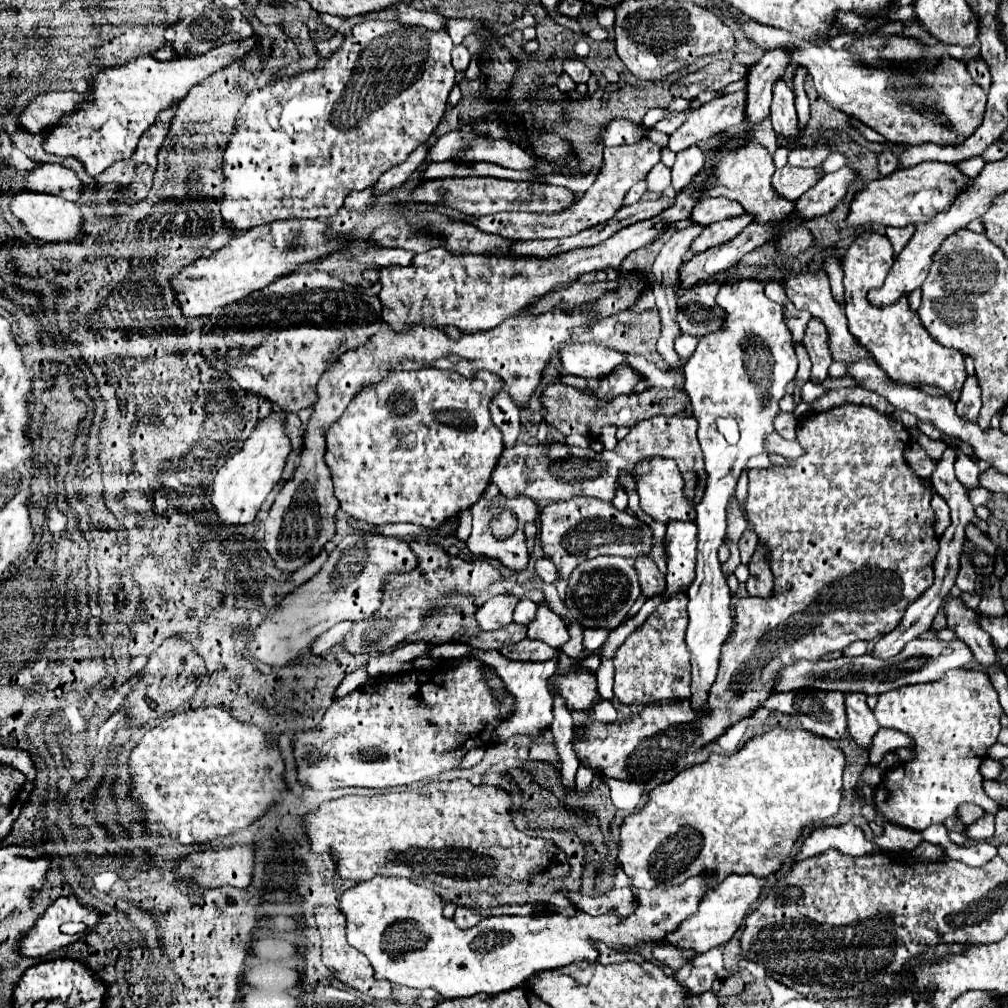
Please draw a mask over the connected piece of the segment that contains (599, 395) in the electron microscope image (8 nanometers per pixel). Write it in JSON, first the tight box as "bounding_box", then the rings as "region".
{"bounding_box":[588,363,642,401],"region":[[[622,363],[610,375],[606,375],[598,381],[598,389],[588,391],[588,393],[592,393],[596,399],[612,401],[618,395],[634,393],[640,383],[642,383],[642,375],[632,365]]]}

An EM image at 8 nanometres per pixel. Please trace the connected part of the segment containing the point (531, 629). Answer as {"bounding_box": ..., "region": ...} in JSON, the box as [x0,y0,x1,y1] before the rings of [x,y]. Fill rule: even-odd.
{"bounding_box":[528,603,570,649],"region":[[[538,603],[534,619],[528,623],[528,637],[540,639],[554,649],[562,647],[570,639],[564,621],[542,603]]]}

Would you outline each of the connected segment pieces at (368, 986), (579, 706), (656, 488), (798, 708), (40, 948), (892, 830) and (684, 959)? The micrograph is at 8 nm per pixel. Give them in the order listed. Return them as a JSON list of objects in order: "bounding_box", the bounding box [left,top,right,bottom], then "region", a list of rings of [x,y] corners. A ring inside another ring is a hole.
[{"bounding_box":[314,905,392,999],"region":[[[318,905],[314,907],[314,919],[318,925],[318,933],[322,937],[322,961],[324,965],[334,973],[338,981],[344,985],[364,993],[370,999],[388,999],[392,985],[386,985],[386,981],[374,981],[374,969],[370,969],[370,963],[362,953],[352,949],[346,941],[346,921],[342,921],[342,915],[334,905]]]},{"bounding_box":[548,667,598,713],"region":[[[574,667],[568,673],[556,671],[548,679],[548,689],[550,689],[550,693],[556,691],[564,697],[566,709],[570,713],[574,713],[574,711],[588,713],[594,699],[598,697],[596,675],[584,667]]]},{"bounding_box":[638,459,694,523],"region":[[[650,459],[638,463],[638,495],[640,495],[640,507],[656,521],[668,523],[668,521],[694,521],[694,507],[684,499],[682,493],[682,475],[678,473],[678,467],[670,459]]]},{"bounding_box":[762,693,848,741],"region":[[[774,693],[762,707],[794,715],[804,729],[832,741],[840,741],[848,733],[844,693],[816,693],[816,699],[796,699],[796,693]]]},{"bounding_box":[18,895,98,957],"region":[[[70,895],[70,897],[60,897],[60,899],[56,899],[54,903],[50,903],[48,907],[46,907],[46,911],[38,917],[38,921],[34,923],[34,927],[18,941],[18,955],[22,955],[22,957],[44,957],[44,955],[48,955],[48,953],[52,953],[52,951],[56,951],[56,949],[62,949],[62,947],[68,947],[70,943],[74,943],[74,941],[78,941],[80,937],[84,937],[96,923],[98,923],[98,911],[96,909],[92,909],[92,907],[86,907],[86,905],[82,905],[74,895]],[[66,921],[74,921],[74,923],[82,923],[84,925],[84,931],[80,931],[80,933],[76,933],[76,935],[62,935],[60,933],[60,925],[62,923],[66,923]]]},{"bounding_box":[872,823,922,851],"region":[[[886,823],[884,835],[876,837],[872,843],[880,851],[912,851],[920,841],[922,841],[922,835],[918,831],[912,831],[894,823]]]},{"bounding_box":[654,945,696,971],"region":[[[658,945],[656,949],[654,949],[654,957],[656,957],[656,961],[662,965],[666,965],[666,967],[670,967],[672,971],[676,971],[676,969],[680,969],[682,965],[686,965],[686,963],[690,963],[690,957],[694,957],[696,953],[686,953],[686,951],[682,951],[682,949],[674,949],[672,945]]]}]

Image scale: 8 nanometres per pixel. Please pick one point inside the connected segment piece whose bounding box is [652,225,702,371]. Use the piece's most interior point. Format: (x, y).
(665, 270)

